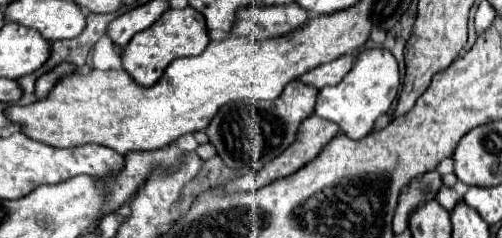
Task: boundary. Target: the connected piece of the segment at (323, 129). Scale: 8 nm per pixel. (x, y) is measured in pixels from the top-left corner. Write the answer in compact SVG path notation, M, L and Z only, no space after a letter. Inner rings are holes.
M316 113L310 115L310 117L306 117L306 121L302 121L302 125L298 127L298 137L294 139L294 145L290 145L290 149L286 149L286 151L284 151L280 157L276 157L274 161L266 163L260 171L254 171L254 173L248 173L248 175L244 175L244 177L238 177L238 179L230 181L230 183L226 185L226 191L256 191L256 189L260 189L260 187L264 187L264 185L268 185L268 183L272 183L272 181L276 181L276 179L282 179L282 177L294 173L294 171L298 171L298 169L304 167L308 161L312 161L312 159L322 151L322 147L324 147L338 131L340 131L338 125L334 125L332 121L326 121L326 119L318 117Z

